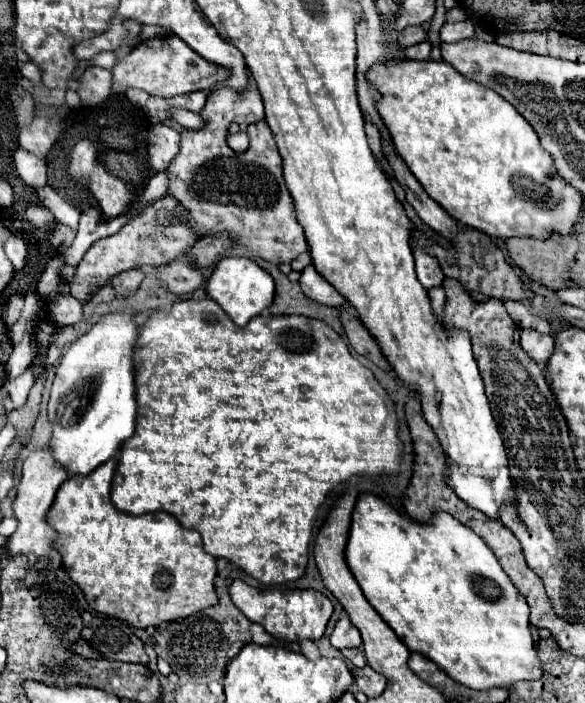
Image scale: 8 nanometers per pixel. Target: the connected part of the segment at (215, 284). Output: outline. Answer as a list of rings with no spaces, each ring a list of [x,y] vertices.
[[[233,256],[233,258],[219,260],[205,290],[231,316],[231,320],[237,326],[245,326],[253,316],[261,314],[261,310],[271,306],[273,294],[275,294],[275,280],[267,270],[263,270],[251,258]]]

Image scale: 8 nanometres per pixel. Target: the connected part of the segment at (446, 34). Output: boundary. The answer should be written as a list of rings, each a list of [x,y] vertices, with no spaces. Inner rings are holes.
[[[469,18],[461,22],[453,22],[453,24],[443,24],[441,28],[443,42],[459,42],[459,40],[473,38],[473,36],[475,36],[475,24]]]

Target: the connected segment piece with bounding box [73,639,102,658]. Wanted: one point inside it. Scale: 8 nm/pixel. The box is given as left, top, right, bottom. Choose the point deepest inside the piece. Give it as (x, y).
(82, 647)

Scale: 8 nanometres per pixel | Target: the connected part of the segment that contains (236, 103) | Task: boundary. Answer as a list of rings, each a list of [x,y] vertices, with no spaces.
[[[249,78],[245,92],[237,92],[237,90],[225,88],[225,86],[215,88],[211,92],[211,96],[207,98],[207,102],[201,110],[201,116],[207,122],[201,132],[185,130],[181,134],[181,150],[175,156],[175,160],[169,164],[171,184],[169,184],[167,194],[175,196],[189,210],[191,226],[195,228],[195,232],[199,236],[229,232],[229,236],[235,238],[237,242],[241,242],[239,246],[249,248],[255,258],[263,258],[263,260],[269,260],[273,264],[291,262],[293,258],[297,258],[301,252],[307,250],[307,240],[305,240],[305,232],[295,216],[295,202],[293,202],[293,198],[285,186],[285,180],[283,180],[281,154],[277,150],[277,144],[275,144],[271,130],[263,128],[259,138],[251,138],[249,150],[243,154],[233,152],[231,148],[227,148],[227,142],[225,142],[225,132],[227,132],[227,126],[231,122],[242,123],[242,126],[247,127],[259,122],[260,118],[264,120],[264,105],[261,94],[257,90],[257,84]]]

